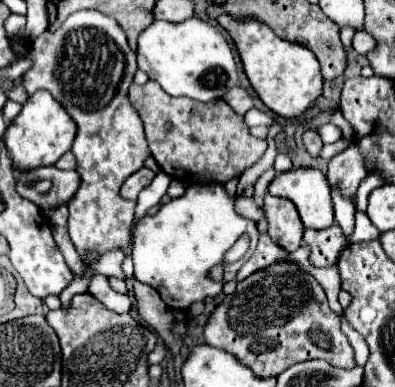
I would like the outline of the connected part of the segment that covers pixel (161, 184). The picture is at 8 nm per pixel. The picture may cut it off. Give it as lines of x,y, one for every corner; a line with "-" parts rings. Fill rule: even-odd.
158,172
156,178
152,180
152,184
148,188
144,188
138,196
138,202
136,202
136,212
134,212
134,222
132,222
132,228
130,228
130,234
134,234
134,228
136,228
136,222
142,220
142,216
156,204
160,204
160,198
166,194
168,186
170,186
172,178
166,174
166,172

